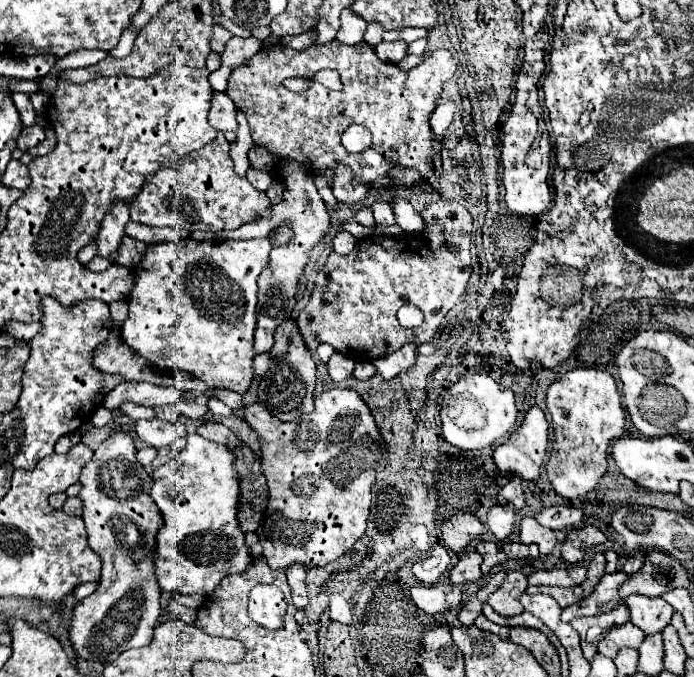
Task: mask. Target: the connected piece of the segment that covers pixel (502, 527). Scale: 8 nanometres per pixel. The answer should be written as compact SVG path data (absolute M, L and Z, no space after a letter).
M495 505L487 513L487 527L499 539L505 541L515 531L515 509L513 505Z

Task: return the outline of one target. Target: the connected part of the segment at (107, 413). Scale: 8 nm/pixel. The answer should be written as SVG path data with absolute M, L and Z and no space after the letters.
M99 407L95 413L93 413L93 417L91 417L91 423L93 423L93 427L105 427L113 417L117 415L117 411L115 409L107 409L107 407Z

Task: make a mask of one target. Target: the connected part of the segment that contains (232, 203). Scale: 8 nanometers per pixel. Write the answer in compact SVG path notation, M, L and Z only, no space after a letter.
M219 131L217 137L207 143L203 149L195 151L193 157L179 159L171 167L163 167L153 175L147 175L141 191L131 201L131 219L139 221L149 227L183 227L187 231L231 231L245 223L251 223L261 217L261 213L269 207L269 197L263 191L257 191L247 177L239 177L233 171L233 159L229 155L231 143L225 139L225 135Z

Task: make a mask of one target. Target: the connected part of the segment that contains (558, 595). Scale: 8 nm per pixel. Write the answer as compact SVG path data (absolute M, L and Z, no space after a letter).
M543 585L543 587L527 587L525 593L529 595L535 595L535 593L547 593L551 595L561 607L569 607L571 603L577 601L577 595L573 591L573 587L549 587L549 585Z

